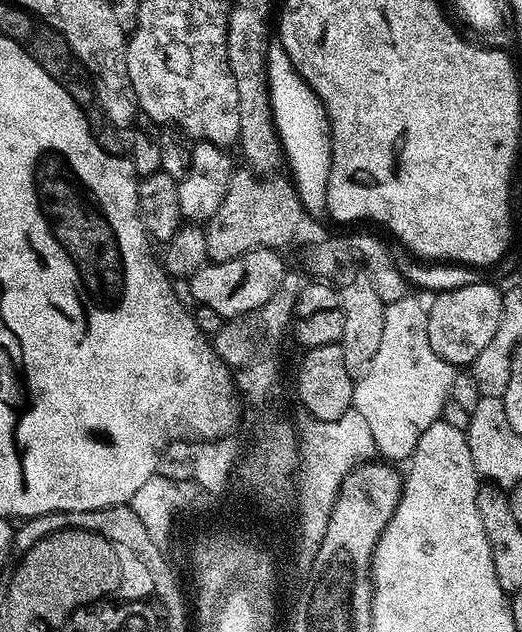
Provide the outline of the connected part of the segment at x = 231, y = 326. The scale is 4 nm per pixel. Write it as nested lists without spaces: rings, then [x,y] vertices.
[[[286,270],[279,289],[275,289],[267,305],[259,305],[259,309],[251,313],[224,320],[219,333],[212,336],[211,342],[216,349],[217,356],[228,366],[232,363],[249,363],[257,357],[269,355],[269,352],[278,353],[281,338],[284,337],[285,331],[287,335],[293,322],[293,310],[299,293],[305,288],[307,282],[306,276],[300,270],[298,271]]]

